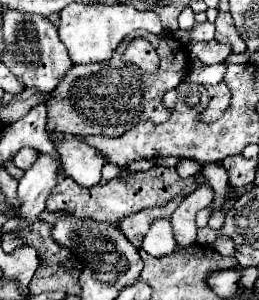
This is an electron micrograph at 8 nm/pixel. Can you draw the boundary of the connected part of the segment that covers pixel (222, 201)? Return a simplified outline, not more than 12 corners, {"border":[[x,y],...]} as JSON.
{"border":[[202,163],[202,175],[214,189],[211,209],[222,209],[228,173],[222,163]]}

